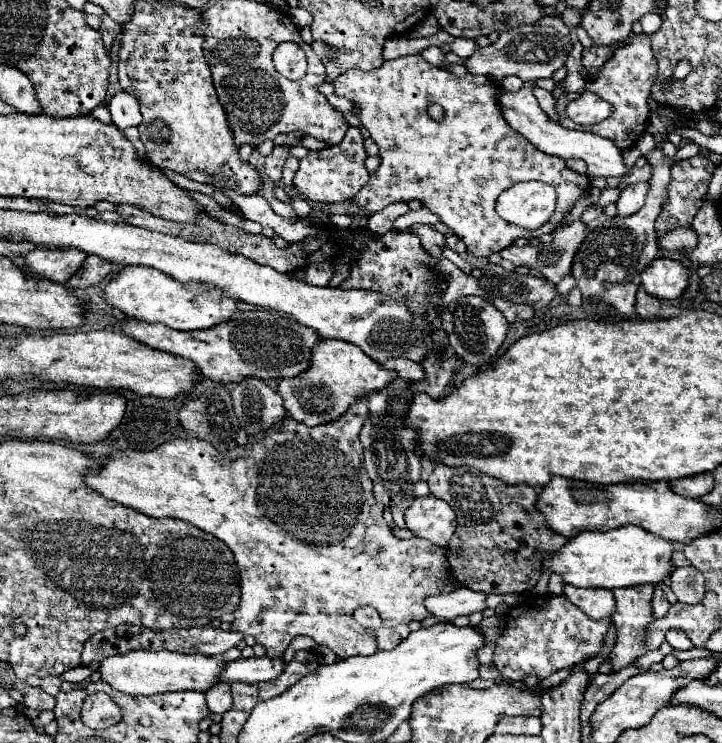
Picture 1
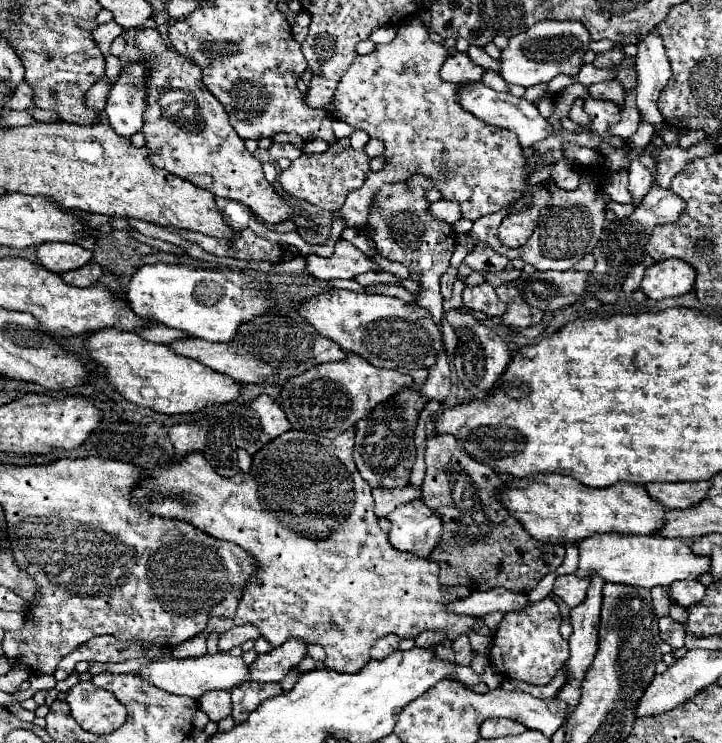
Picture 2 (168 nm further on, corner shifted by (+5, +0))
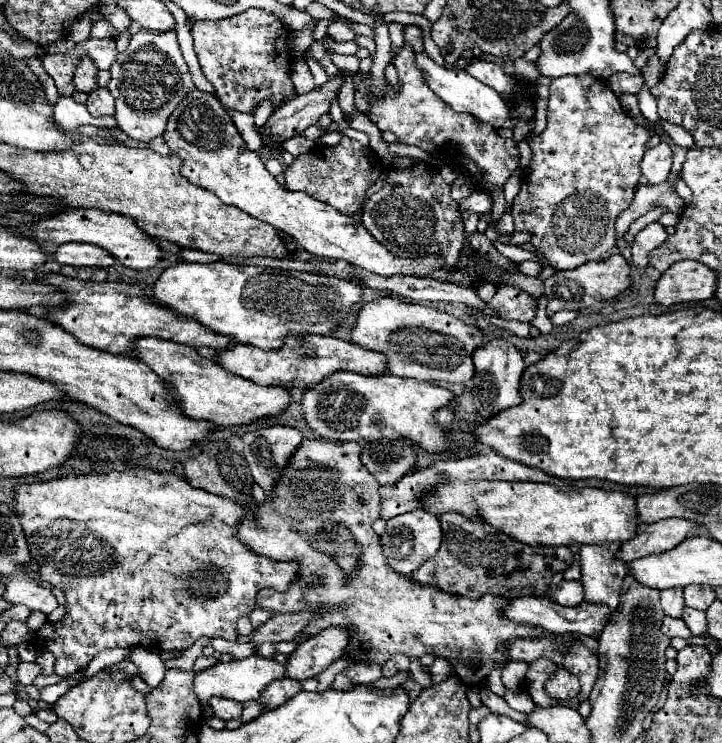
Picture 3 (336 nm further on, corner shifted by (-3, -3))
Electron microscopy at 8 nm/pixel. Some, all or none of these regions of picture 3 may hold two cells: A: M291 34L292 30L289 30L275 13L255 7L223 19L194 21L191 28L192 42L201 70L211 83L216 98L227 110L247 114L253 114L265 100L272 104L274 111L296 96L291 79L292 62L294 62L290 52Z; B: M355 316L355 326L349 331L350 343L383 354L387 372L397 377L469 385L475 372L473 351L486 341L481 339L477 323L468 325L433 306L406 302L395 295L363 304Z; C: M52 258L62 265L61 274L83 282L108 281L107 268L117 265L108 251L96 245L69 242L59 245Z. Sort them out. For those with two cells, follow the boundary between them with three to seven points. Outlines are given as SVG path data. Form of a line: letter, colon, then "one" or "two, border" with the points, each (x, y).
A: one
B: one
C: two, border (62, 266), (93, 266), (106, 269)

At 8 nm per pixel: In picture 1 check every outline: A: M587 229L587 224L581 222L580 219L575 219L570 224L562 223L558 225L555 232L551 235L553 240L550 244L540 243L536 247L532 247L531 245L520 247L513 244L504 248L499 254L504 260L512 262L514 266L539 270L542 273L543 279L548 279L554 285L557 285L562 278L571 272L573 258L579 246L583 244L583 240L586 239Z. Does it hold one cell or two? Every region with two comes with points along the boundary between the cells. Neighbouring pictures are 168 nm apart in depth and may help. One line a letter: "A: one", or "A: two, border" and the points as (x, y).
A: one

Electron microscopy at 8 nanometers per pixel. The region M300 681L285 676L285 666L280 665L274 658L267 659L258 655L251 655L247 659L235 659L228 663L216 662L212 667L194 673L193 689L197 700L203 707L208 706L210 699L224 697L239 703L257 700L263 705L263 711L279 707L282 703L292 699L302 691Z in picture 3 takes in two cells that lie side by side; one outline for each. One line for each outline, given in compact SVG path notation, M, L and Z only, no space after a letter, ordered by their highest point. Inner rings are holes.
M255 654L247 659L235 659L228 663L219 661L212 667L194 673L193 689L197 700L203 707L208 706L210 699L215 697L224 697L224 699L232 699L232 701L244 704L246 701L257 700L269 683L282 679L283 676L285 676L284 665L274 661L274 658L267 659Z
M287 676L271 682L259 694L257 701L263 705L263 711L279 707L282 703L292 699L302 691L300 681L295 681Z

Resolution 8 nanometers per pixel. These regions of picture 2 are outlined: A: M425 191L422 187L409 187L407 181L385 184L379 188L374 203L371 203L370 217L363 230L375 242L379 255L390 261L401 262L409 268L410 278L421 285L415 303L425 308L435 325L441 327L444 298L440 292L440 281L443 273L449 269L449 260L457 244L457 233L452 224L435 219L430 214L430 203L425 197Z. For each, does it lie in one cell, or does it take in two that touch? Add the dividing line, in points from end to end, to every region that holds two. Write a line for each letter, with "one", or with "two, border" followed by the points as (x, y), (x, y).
A: one

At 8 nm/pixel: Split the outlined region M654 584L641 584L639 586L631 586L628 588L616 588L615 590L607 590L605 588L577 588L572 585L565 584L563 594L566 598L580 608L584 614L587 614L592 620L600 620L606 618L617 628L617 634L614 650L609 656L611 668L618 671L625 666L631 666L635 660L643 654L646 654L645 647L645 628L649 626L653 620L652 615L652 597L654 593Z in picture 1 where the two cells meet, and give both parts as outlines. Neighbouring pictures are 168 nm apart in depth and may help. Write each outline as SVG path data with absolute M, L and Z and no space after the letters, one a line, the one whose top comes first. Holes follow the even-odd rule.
M641 584L639 586L631 586L628 588L616 588L613 590L615 598L615 609L612 613L610 623L617 628L617 634L614 650L609 656L611 668L618 671L625 666L631 666L635 660L643 654L646 654L645 647L645 628L649 626L653 620L652 615L652 597L654 593L654 584Z
M565 584L563 594L592 620L611 619L615 609L613 590L605 588L577 588Z

